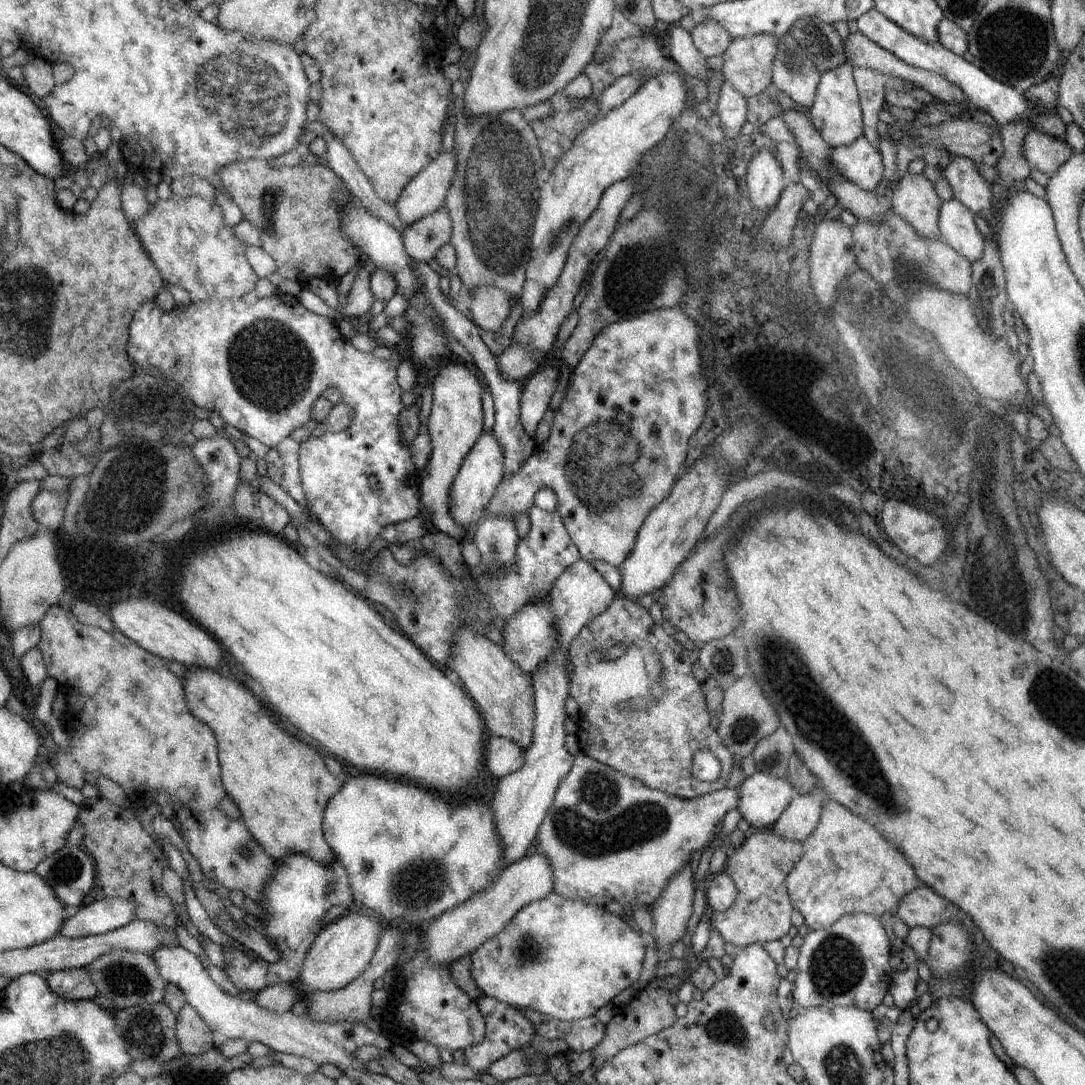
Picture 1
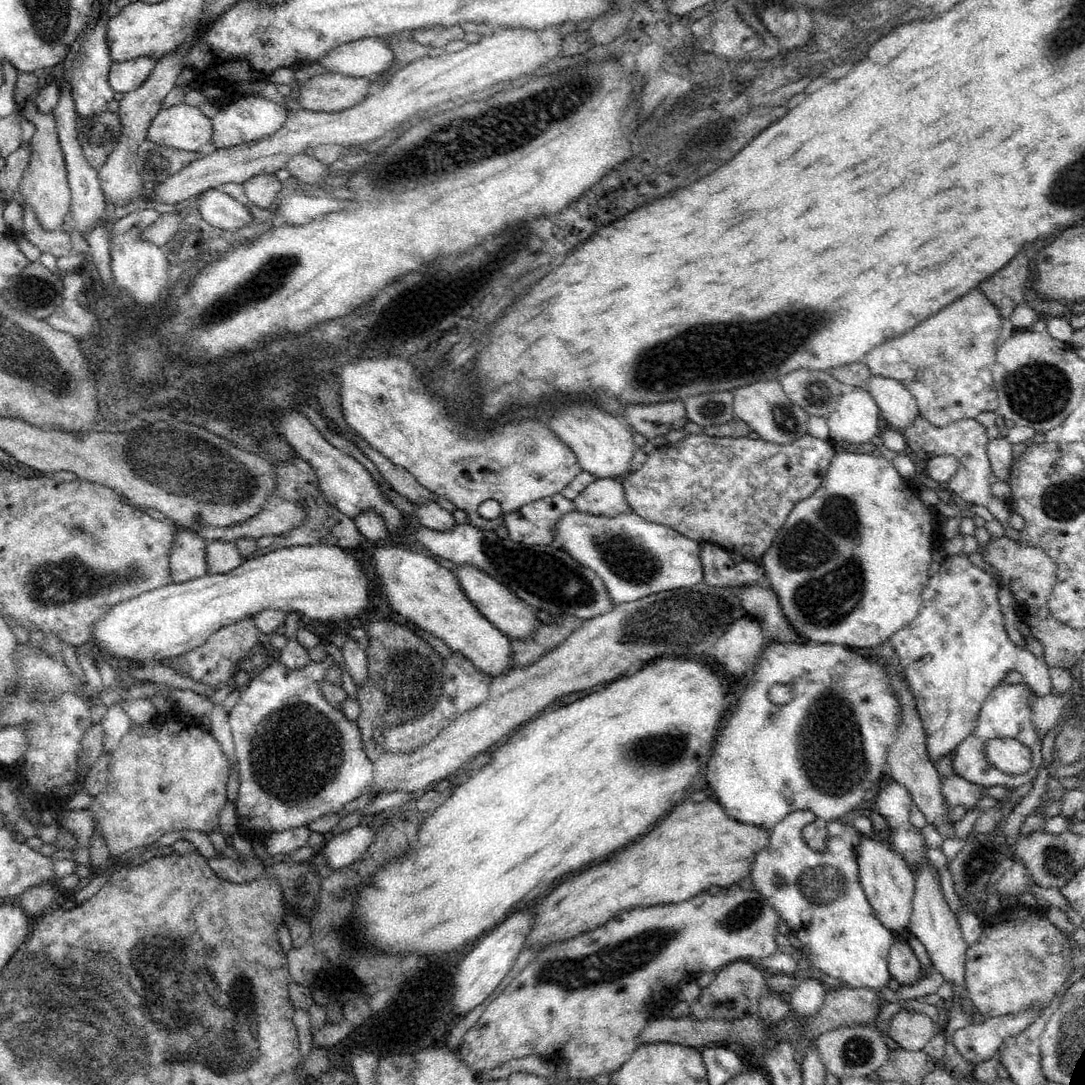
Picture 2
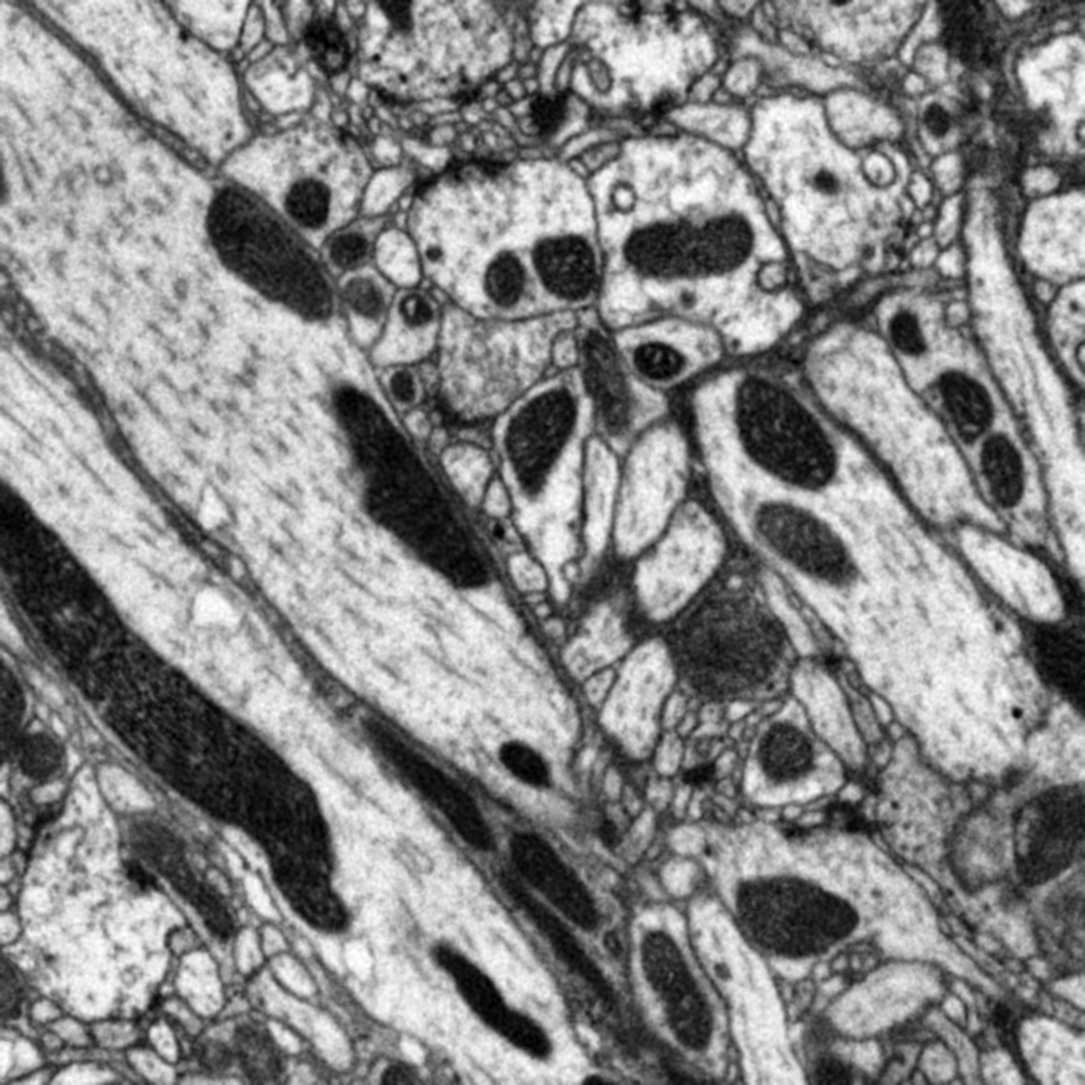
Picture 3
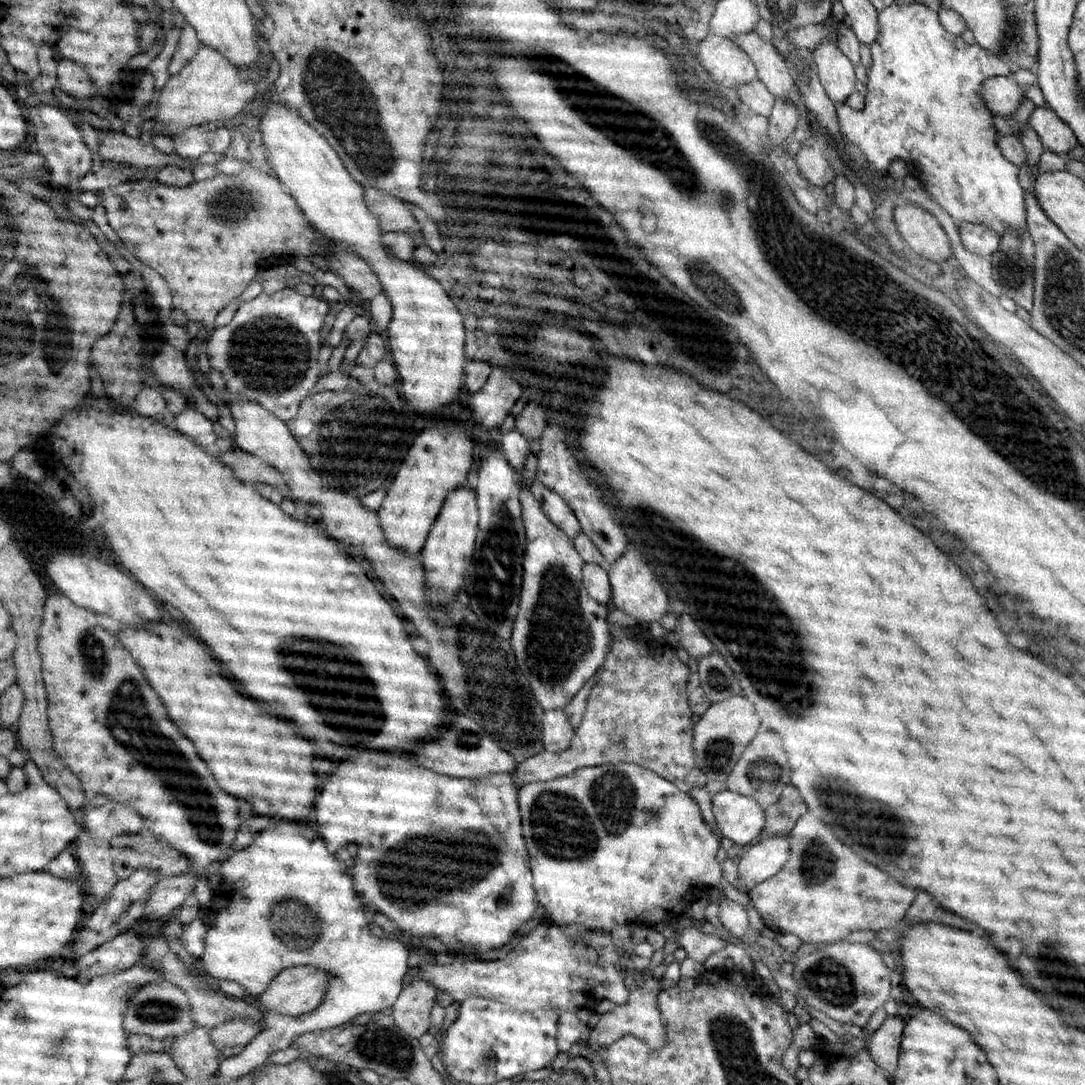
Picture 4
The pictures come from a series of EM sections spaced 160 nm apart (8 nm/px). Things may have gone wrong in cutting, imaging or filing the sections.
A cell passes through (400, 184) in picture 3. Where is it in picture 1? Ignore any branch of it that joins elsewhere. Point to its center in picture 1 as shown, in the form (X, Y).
(799, 820)

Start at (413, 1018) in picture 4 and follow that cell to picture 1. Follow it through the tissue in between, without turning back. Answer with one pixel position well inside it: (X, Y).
(459, 933)

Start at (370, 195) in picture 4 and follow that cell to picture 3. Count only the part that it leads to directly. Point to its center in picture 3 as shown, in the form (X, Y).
(679, 876)

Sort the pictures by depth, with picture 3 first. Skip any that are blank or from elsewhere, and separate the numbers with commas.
3, 4, 2, 1

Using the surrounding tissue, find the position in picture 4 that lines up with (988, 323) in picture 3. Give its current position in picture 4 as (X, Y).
(115, 813)

